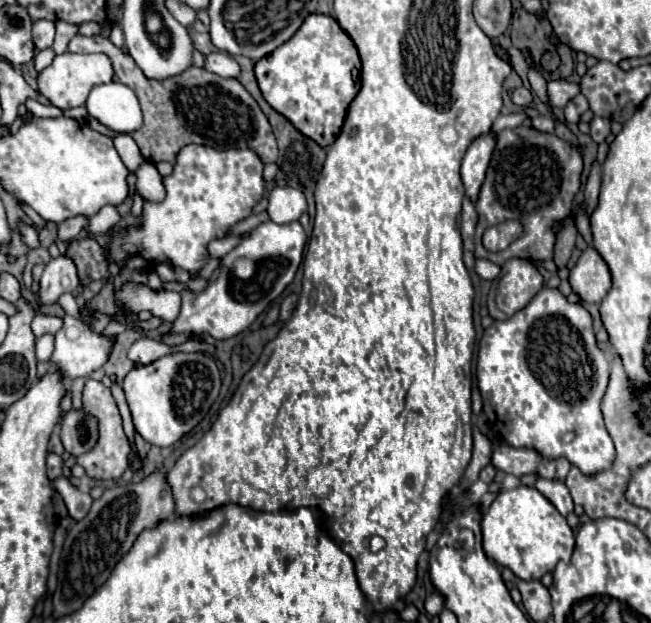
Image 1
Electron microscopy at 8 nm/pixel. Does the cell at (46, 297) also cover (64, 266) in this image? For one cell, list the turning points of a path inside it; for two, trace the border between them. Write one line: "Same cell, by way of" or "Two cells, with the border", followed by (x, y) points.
Same cell, by way of (51, 292), (56, 266)

